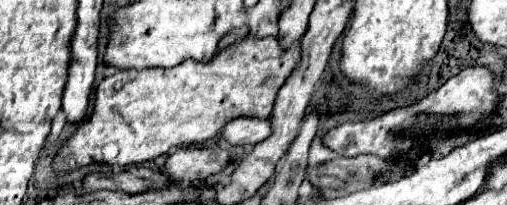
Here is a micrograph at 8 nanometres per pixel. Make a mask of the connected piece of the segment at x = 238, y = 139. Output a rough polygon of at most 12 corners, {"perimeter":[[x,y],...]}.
{"perimeter":[[235,118],[223,128],[221,142],[247,146],[271,134],[271,122]]}

